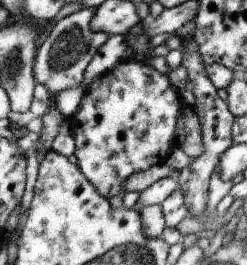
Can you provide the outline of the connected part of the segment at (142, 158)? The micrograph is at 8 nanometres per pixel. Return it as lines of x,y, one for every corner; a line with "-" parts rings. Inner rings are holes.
135,58
117,62
88,84
75,114
68,122
74,140
73,154
77,168
102,197
107,200
116,197
131,174
146,171
149,167
165,161
170,149
175,146
176,118
182,107
179,93
169,84
166,75

